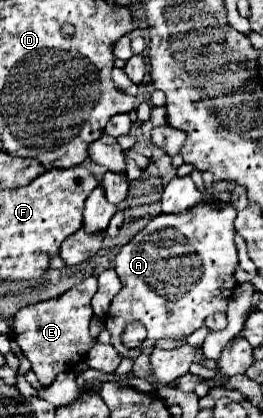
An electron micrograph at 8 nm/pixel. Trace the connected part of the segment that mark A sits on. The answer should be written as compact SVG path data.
M203 196L193 208L181 214L157 214L149 218L147 226L135 234L125 246L121 246L115 258L115 272L121 278L121 292L113 298L111 308L105 316L105 328L111 332L111 344L121 356L133 358L133 350L123 344L123 330L131 322L141 322L147 328L147 338L141 342L139 352L151 352L155 340L159 338L181 338L197 330L203 320L213 312L225 312L227 300L231 298L237 282L233 278L237 266L235 248L235 228L233 220L237 208L231 202L211 202Z

